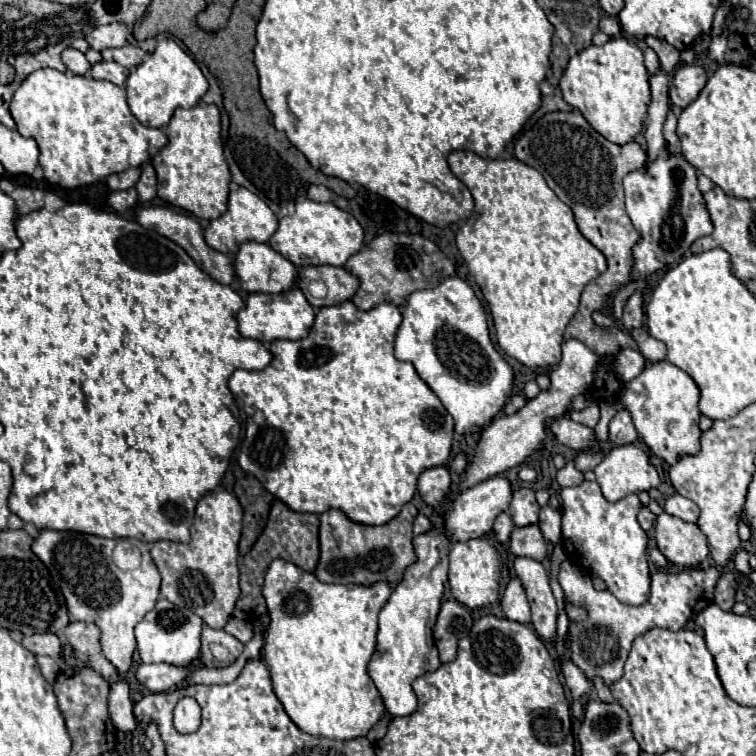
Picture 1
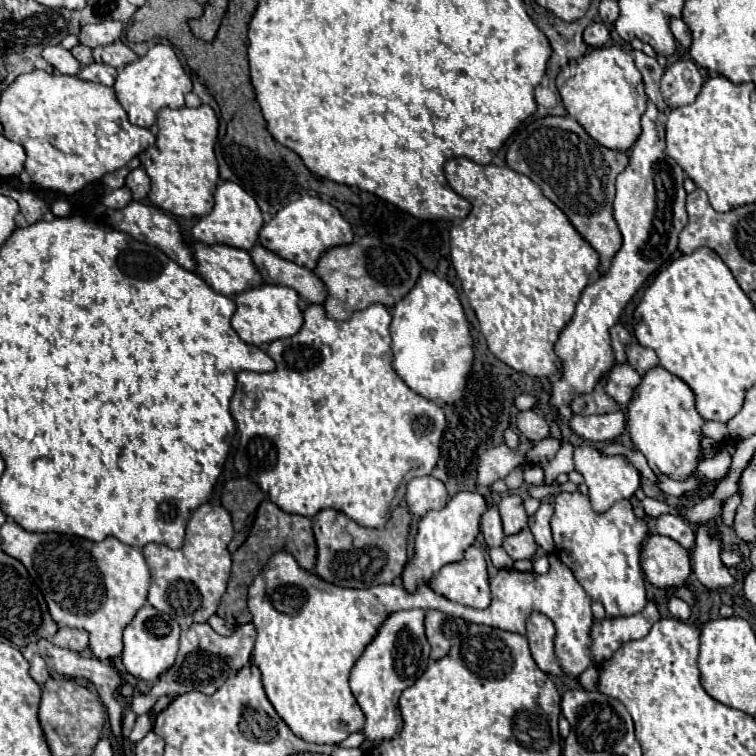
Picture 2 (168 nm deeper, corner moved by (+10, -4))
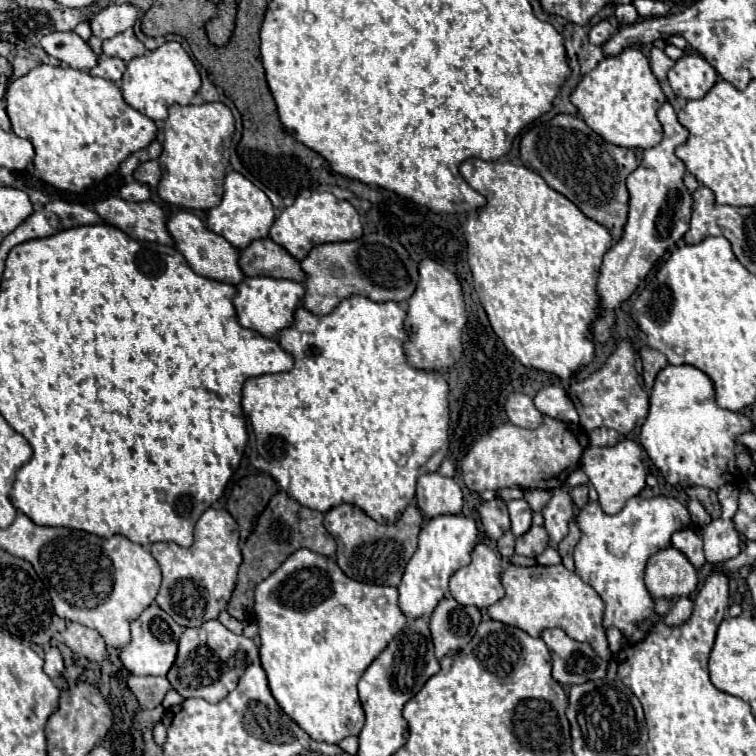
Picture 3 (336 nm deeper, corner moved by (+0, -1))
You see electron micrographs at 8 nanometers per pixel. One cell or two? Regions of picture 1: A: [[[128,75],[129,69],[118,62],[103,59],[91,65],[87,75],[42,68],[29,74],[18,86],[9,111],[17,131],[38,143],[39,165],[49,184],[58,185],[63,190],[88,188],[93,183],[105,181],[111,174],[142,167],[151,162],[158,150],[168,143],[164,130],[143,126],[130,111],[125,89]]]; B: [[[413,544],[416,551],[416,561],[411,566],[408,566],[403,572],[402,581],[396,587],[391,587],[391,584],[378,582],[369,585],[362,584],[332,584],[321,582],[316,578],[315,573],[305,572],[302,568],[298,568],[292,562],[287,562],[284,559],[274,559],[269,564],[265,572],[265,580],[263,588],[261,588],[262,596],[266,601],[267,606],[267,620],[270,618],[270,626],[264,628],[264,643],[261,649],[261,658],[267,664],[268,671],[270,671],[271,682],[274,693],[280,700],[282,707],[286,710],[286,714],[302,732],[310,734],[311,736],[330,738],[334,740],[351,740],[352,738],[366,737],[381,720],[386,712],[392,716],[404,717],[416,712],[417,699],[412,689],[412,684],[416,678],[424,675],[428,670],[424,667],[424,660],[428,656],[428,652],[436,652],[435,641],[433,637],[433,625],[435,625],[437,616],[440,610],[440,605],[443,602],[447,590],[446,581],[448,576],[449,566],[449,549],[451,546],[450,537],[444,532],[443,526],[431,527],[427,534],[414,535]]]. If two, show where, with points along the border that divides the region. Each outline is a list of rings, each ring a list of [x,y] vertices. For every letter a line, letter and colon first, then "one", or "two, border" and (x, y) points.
A: two, border (88, 74), (96, 79), (105, 79), (124, 87)
B: two, border (393, 587), (378, 612), (375, 647), (366, 665), (367, 675), (377, 689), (385, 711)

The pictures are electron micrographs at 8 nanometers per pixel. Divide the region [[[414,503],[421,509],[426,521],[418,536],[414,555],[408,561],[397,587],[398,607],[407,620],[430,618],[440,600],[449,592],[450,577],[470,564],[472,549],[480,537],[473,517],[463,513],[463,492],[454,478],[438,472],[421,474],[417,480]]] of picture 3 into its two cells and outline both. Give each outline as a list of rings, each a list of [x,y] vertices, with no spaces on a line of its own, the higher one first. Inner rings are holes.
[[[438,472],[421,474],[417,480],[414,503],[424,518],[463,514],[463,492],[454,478]]]
[[[440,515],[424,521],[418,536],[418,545],[408,561],[400,586],[398,607],[407,620],[430,618],[440,600],[449,592],[449,579],[471,561],[472,549],[478,544],[479,529],[469,515]]]

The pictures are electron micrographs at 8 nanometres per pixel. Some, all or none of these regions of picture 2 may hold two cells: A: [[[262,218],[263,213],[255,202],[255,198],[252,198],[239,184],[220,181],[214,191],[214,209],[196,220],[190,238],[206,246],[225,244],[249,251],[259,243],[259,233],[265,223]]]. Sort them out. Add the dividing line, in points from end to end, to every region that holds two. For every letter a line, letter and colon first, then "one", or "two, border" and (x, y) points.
A: one

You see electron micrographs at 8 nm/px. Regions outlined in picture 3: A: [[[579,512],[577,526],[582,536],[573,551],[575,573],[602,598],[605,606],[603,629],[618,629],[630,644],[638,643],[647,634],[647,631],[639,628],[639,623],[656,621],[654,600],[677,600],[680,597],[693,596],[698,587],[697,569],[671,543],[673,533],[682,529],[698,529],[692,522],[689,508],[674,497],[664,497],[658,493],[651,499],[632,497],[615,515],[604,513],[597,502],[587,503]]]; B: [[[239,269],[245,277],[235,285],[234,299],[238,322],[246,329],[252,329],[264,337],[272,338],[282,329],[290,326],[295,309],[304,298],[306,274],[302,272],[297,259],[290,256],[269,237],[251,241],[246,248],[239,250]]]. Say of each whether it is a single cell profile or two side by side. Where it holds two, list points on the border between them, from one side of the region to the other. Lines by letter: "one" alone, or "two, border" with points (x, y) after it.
A: two, border (671, 546), (656, 551), (645, 564), (644, 586), (654, 599)
B: two, border (245, 277), (264, 275), (289, 278), (302, 283)

